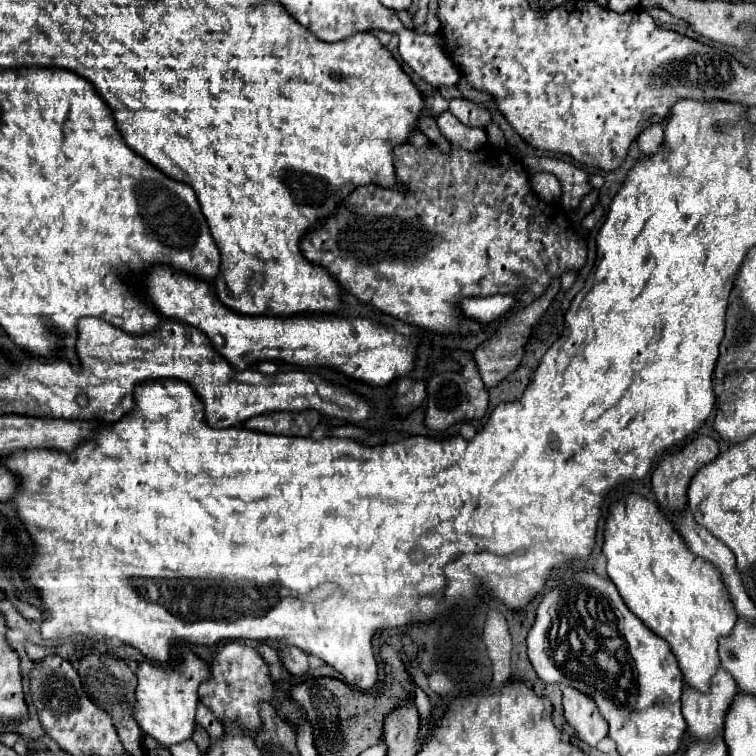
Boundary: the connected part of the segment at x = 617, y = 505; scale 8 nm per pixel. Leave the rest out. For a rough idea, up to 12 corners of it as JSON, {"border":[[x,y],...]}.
{"border":[[658,503],[610,505],[602,553],[628,609],[708,691],[738,619],[718,567]]}

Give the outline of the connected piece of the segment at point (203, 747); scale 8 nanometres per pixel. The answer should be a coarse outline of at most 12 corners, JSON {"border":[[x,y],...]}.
{"border":[[196,725],[192,741],[202,753],[208,751],[210,737],[202,725]]}

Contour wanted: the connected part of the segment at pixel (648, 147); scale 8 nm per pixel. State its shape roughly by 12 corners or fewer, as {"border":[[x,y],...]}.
{"border":[[650,125],[638,137],[642,155],[654,155],[664,143],[664,129]]}

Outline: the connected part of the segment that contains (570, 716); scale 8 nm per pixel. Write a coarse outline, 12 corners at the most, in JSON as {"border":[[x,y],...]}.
{"border":[[574,687],[562,691],[564,717],[584,743],[608,733],[594,699]]}

